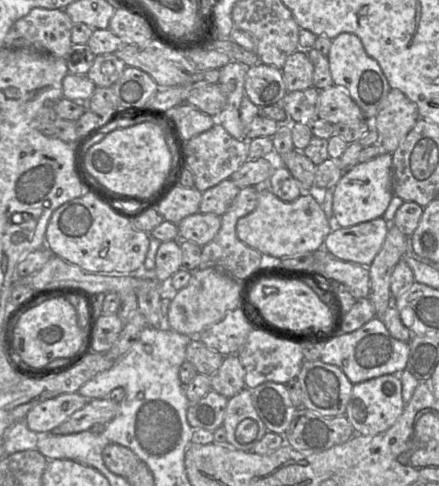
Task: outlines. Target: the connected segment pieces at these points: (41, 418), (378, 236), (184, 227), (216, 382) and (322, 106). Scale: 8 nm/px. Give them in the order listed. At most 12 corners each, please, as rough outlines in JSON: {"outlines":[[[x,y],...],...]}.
{"outlines":[[[78,392],[32,407],[25,423],[50,433],[89,400]],[[383,217],[336,227],[323,248],[369,268],[388,231]],[[197,212],[178,224],[180,240],[204,246],[221,216]],[[227,355],[211,389],[231,398],[246,387],[238,355]],[[343,88],[319,91],[318,118],[361,122],[362,110]]]}

